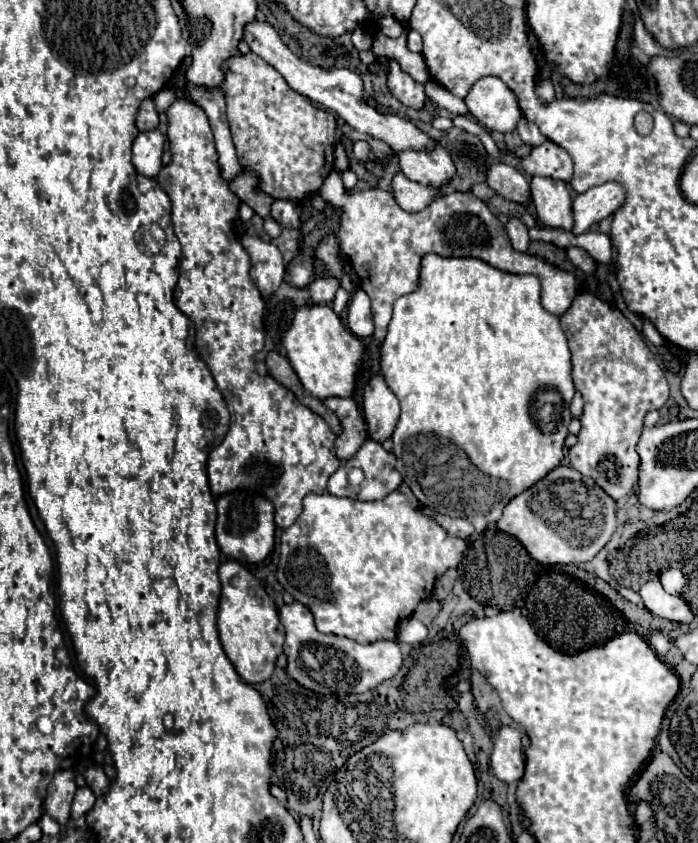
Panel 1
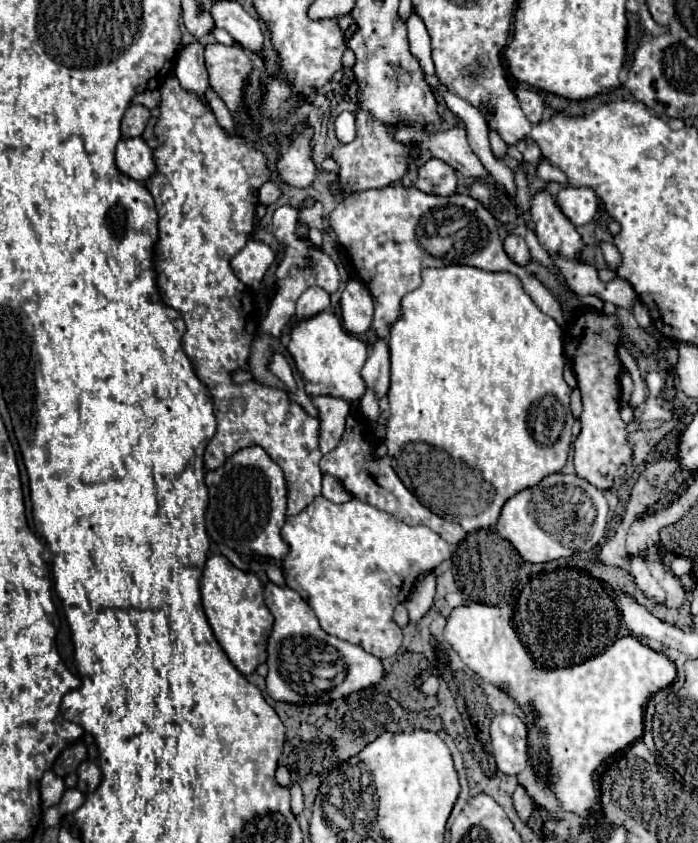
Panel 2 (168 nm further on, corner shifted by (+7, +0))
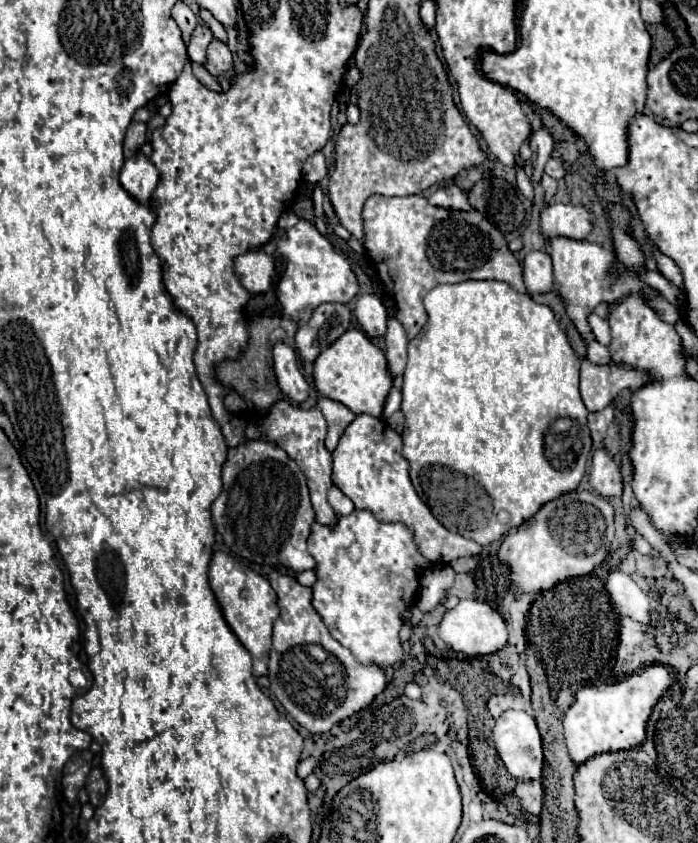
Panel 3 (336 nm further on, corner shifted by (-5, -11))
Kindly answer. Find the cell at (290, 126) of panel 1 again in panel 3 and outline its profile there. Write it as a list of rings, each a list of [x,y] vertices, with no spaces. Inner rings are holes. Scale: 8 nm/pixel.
[[[213,39],[207,47],[207,61],[205,61],[205,69],[213,75],[219,77],[221,73],[229,73],[229,69],[233,67],[233,53],[229,51],[229,47],[219,41]]]

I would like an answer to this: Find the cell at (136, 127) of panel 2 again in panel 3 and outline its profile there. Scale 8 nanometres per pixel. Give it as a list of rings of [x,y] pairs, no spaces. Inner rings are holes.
[[[137,121],[129,123],[127,133],[125,133],[125,143],[123,143],[125,159],[131,159],[139,151],[139,147],[145,143],[145,133],[147,133],[145,123],[137,123]]]

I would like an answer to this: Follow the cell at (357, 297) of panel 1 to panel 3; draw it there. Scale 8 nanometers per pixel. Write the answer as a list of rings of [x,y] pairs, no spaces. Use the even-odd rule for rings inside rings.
[[[359,295],[353,315],[369,337],[381,337],[385,333],[387,311],[377,295]]]

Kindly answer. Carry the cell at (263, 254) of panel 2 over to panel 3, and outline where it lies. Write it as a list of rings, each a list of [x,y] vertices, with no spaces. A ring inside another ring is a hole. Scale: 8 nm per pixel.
[[[247,251],[243,255],[237,255],[233,259],[233,267],[241,285],[251,293],[267,291],[275,273],[273,257],[263,251]]]

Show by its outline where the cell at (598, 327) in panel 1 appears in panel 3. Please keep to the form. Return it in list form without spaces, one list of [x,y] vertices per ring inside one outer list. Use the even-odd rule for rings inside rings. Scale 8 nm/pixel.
[[[597,449],[593,453],[589,483],[601,497],[607,497],[607,499],[621,497],[621,491],[623,491],[621,471],[619,471],[619,465],[607,455],[605,449]]]

